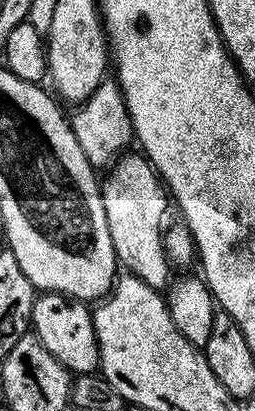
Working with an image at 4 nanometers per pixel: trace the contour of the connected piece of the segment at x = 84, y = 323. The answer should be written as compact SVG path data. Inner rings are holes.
M38 294L33 301L31 331L32 334L39 337L39 341L43 341L47 353L51 353L51 357L55 357L60 361L69 372L93 373L98 370L101 354L99 353L99 345L97 344L95 329L93 328L93 312L82 300L70 299L68 295Z

